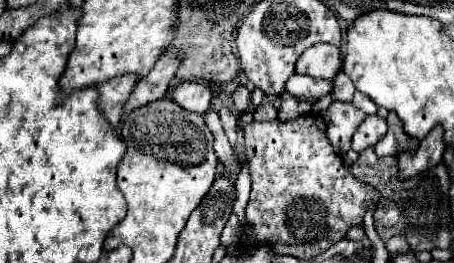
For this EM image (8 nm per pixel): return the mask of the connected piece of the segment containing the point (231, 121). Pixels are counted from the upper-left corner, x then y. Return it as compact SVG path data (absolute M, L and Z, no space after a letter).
M227 106L219 108L219 116L221 116L221 122L223 122L223 130L229 138L229 144L237 146L237 116L231 114L231 110Z

